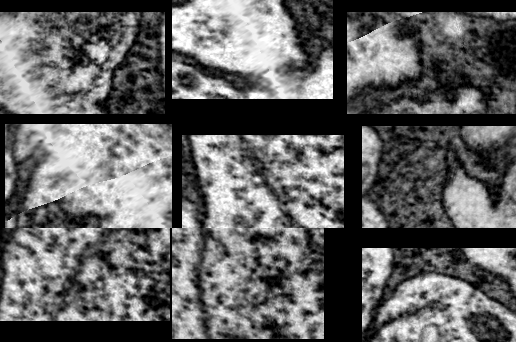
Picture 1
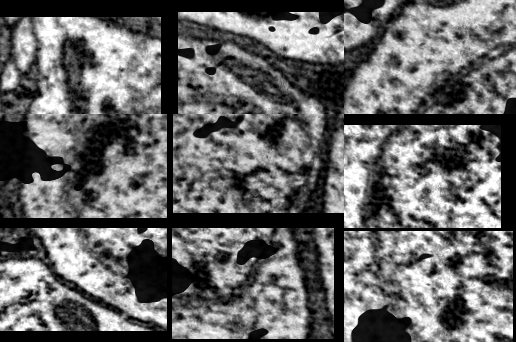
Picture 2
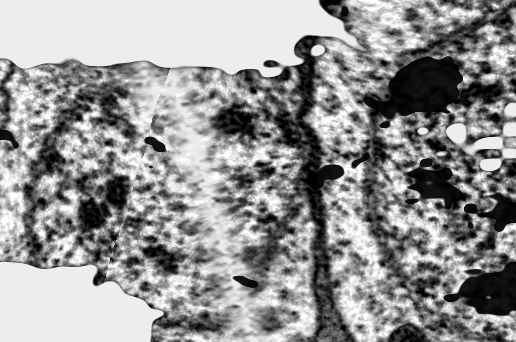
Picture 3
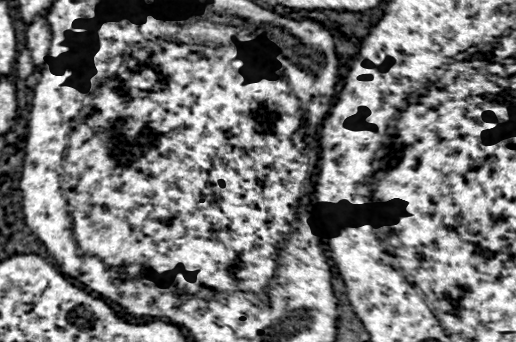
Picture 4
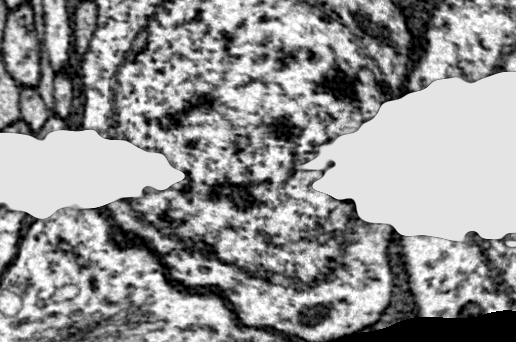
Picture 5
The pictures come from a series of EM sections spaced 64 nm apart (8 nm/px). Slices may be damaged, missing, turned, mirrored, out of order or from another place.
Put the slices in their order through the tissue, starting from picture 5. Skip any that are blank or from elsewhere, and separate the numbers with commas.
5, 3, 4, 2, 1

